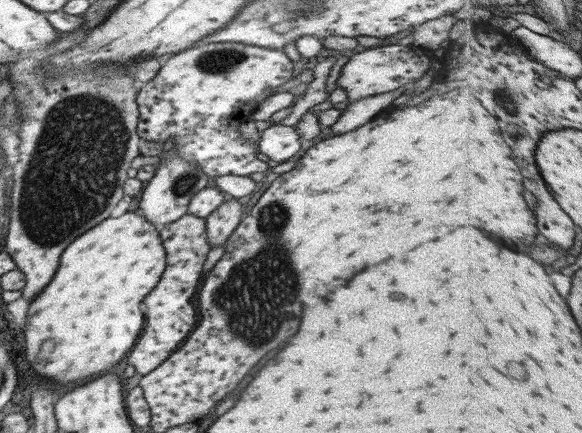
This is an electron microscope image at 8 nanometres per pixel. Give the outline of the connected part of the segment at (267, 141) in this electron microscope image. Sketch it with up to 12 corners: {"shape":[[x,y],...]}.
{"shape":[[272,122],[258,151],[286,162],[300,151],[294,126]]}

